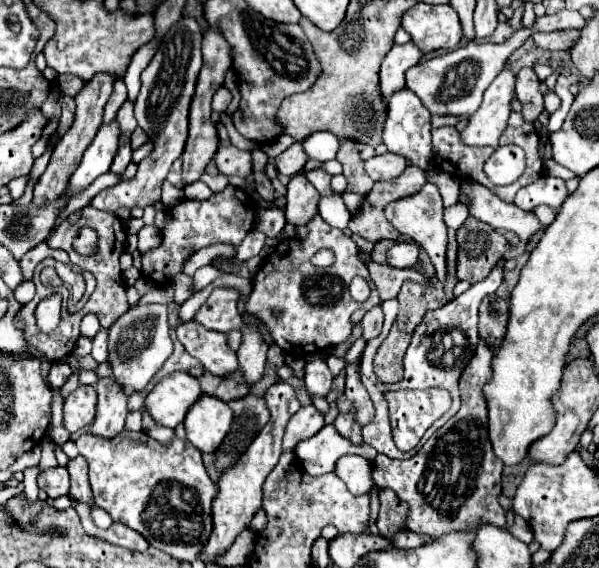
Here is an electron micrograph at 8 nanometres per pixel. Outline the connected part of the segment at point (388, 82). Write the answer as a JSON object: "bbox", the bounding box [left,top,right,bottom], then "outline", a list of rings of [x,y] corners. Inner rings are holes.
{"bbox":[378,42,422,98],"outline":[[[412,42],[402,46],[392,46],[392,50],[386,54],[382,66],[380,66],[380,84],[378,90],[382,98],[390,98],[394,90],[404,88],[404,72],[412,66],[416,66],[422,58],[422,52],[416,50]]]}

